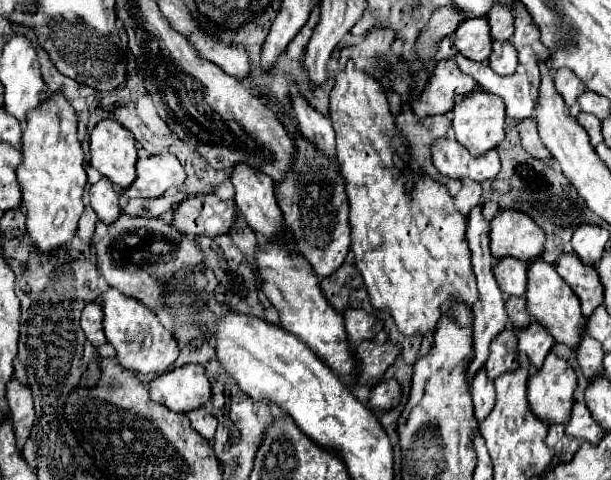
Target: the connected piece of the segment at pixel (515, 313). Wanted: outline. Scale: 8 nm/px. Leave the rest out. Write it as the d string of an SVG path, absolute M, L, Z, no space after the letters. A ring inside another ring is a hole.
M509 297L509 301L505 303L505 309L507 309L509 317L511 317L511 323L513 323L517 329L527 327L527 325L531 323L531 317L523 313L523 303L525 303L525 299L523 299L523 297ZM519 319L523 319L523 321L519 321Z

